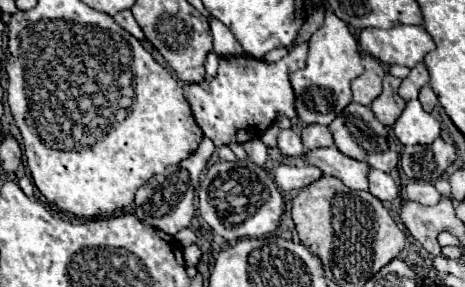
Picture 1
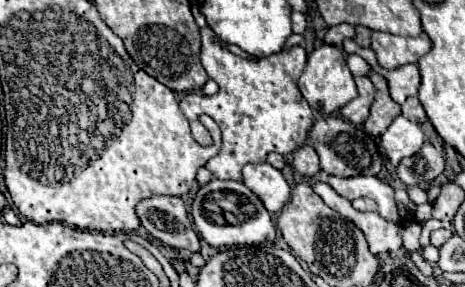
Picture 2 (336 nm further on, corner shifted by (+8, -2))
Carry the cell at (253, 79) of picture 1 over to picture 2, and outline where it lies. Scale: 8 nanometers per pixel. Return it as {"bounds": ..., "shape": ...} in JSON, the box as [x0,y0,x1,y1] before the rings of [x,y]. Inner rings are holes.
{"bounds":[180,28,314,180],"shape":[[[204,28],[200,34],[202,66],[220,90],[214,96],[186,92],[180,100],[180,110],[192,122],[196,136],[202,134],[202,124],[198,122],[200,114],[208,114],[218,122],[222,130],[222,148],[206,162],[206,168],[220,180],[242,180],[240,172],[244,164],[264,162],[270,152],[288,154],[306,142],[314,120],[308,102],[304,102],[302,94],[296,90],[296,78],[306,66],[306,50],[302,46],[294,46],[268,58],[248,60],[224,50],[210,28]]]}

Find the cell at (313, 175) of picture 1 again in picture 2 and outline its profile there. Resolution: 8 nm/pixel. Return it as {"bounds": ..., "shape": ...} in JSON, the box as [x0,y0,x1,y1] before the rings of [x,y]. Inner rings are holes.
{"bounds":[242,164,290,212],"shape":[[[246,164],[242,168],[244,184],[264,202],[268,212],[280,212],[290,198],[290,186],[282,172],[272,164]]]}

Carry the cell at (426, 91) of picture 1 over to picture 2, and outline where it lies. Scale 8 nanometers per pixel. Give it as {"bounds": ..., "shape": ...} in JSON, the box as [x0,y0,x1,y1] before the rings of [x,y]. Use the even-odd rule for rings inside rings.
{"bounds":[402,98,426,124],"shape":[[[408,98],[402,104],[402,116],[412,120],[412,122],[418,122],[418,124],[422,124],[426,120],[426,112],[424,112],[424,108],[422,108],[418,98]]]}

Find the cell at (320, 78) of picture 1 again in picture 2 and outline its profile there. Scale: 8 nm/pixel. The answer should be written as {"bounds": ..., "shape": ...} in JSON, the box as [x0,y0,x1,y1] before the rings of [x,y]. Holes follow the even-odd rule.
{"bounds":[296,44,358,116],"shape":[[[322,44],[320,48],[316,48],[308,56],[308,64],[306,64],[306,68],[304,68],[304,72],[302,72],[302,76],[298,78],[296,84],[298,84],[298,90],[302,92],[304,100],[310,104],[310,108],[320,112],[322,116],[334,114],[344,104],[354,100],[356,94],[358,94],[354,78],[352,78],[350,70],[346,68],[344,52],[338,46],[332,46],[332,44]]]}

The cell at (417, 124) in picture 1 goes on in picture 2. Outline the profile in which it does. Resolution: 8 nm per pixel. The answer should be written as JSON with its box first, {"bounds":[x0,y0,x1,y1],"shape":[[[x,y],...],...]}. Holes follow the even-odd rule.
{"bounds":[380,116,424,166],"shape":[[[396,116],[380,140],[380,146],[383,147],[388,160],[394,166],[398,166],[402,158],[420,152],[420,146],[424,142],[424,132],[416,122],[410,122],[404,116]]]}

